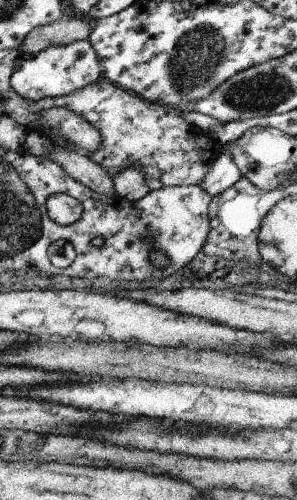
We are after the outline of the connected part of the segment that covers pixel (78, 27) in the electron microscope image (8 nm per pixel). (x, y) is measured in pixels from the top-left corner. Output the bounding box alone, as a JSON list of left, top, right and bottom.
[20,16,93,53]

